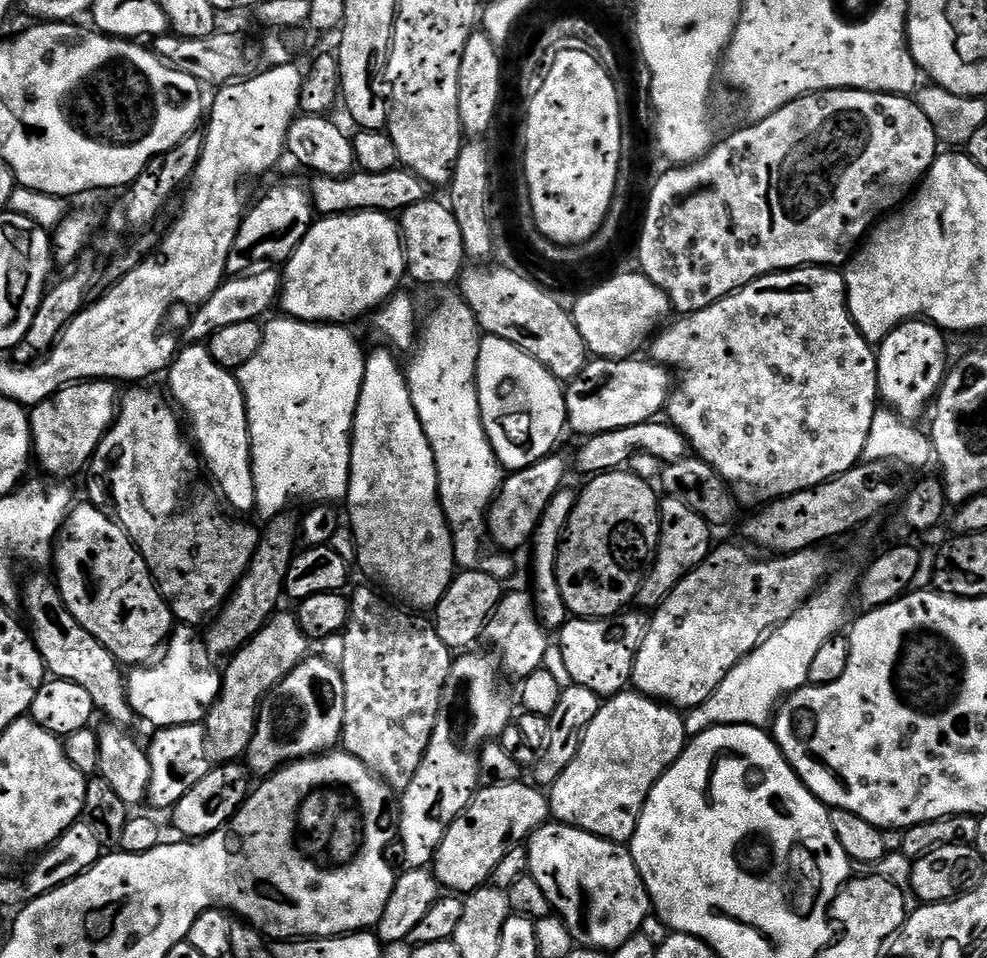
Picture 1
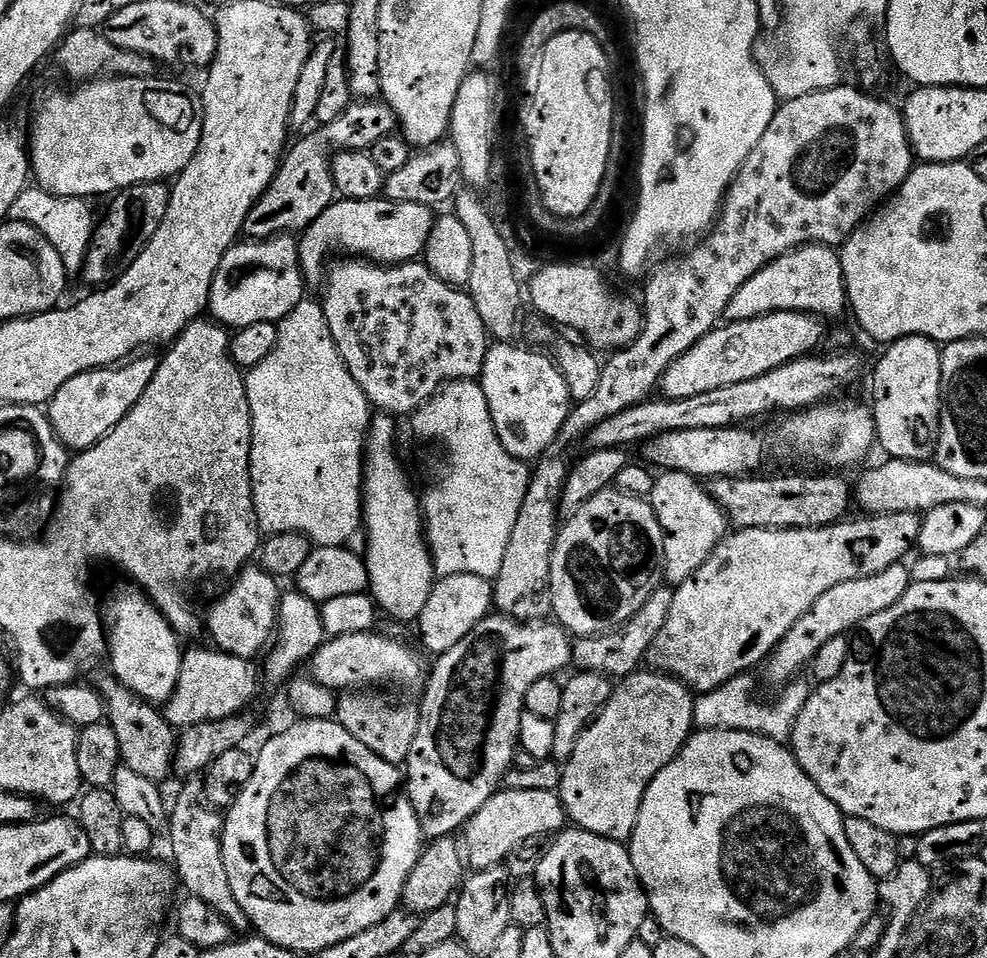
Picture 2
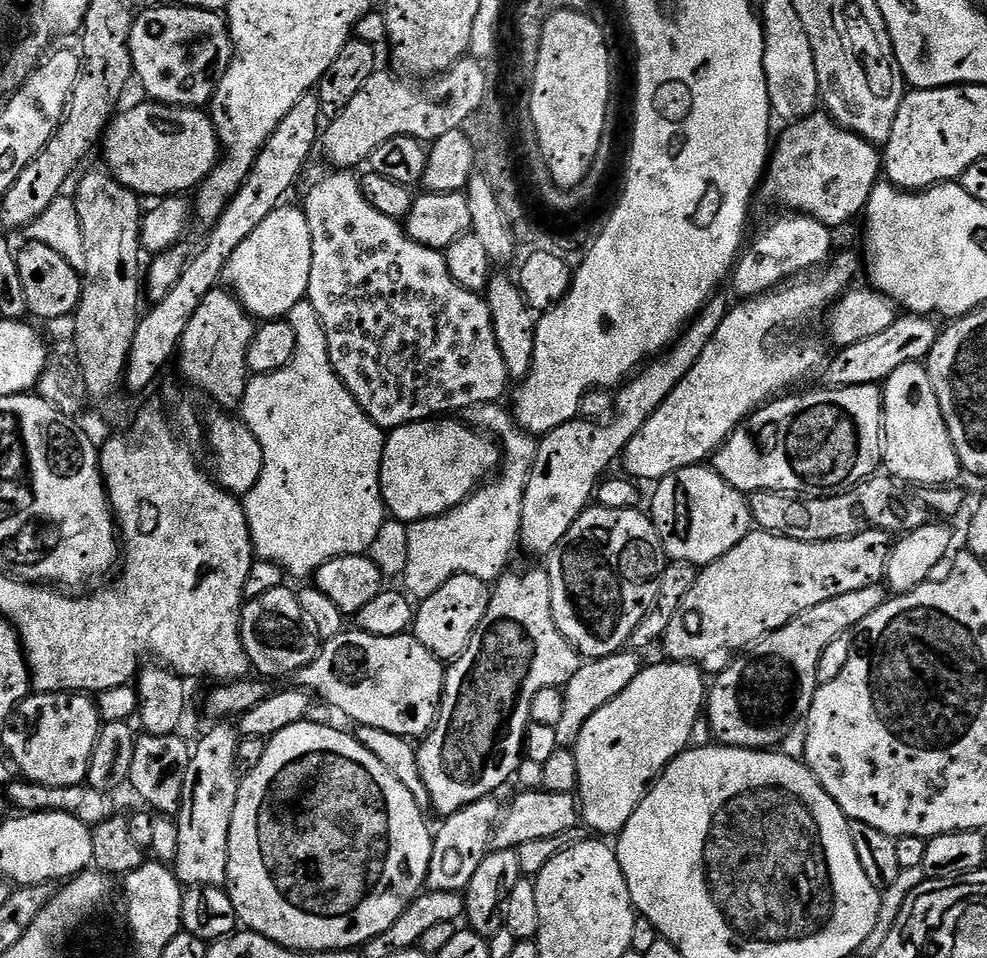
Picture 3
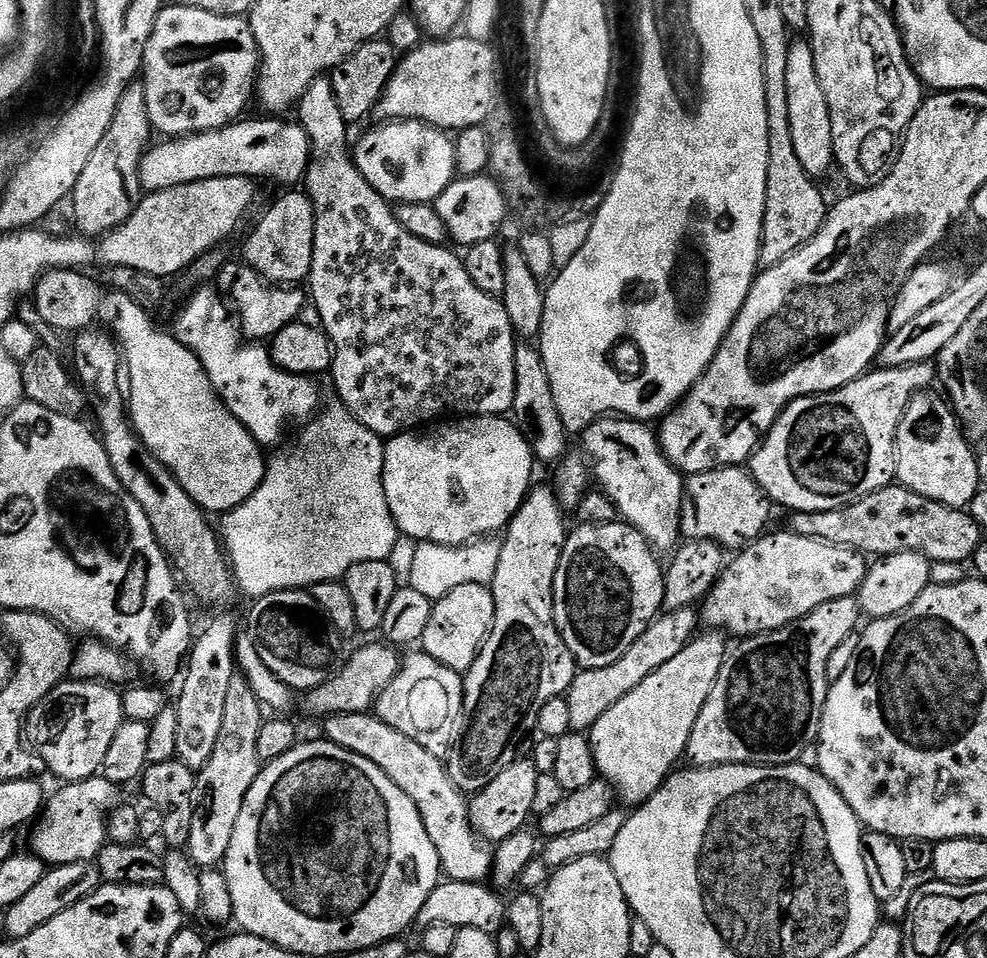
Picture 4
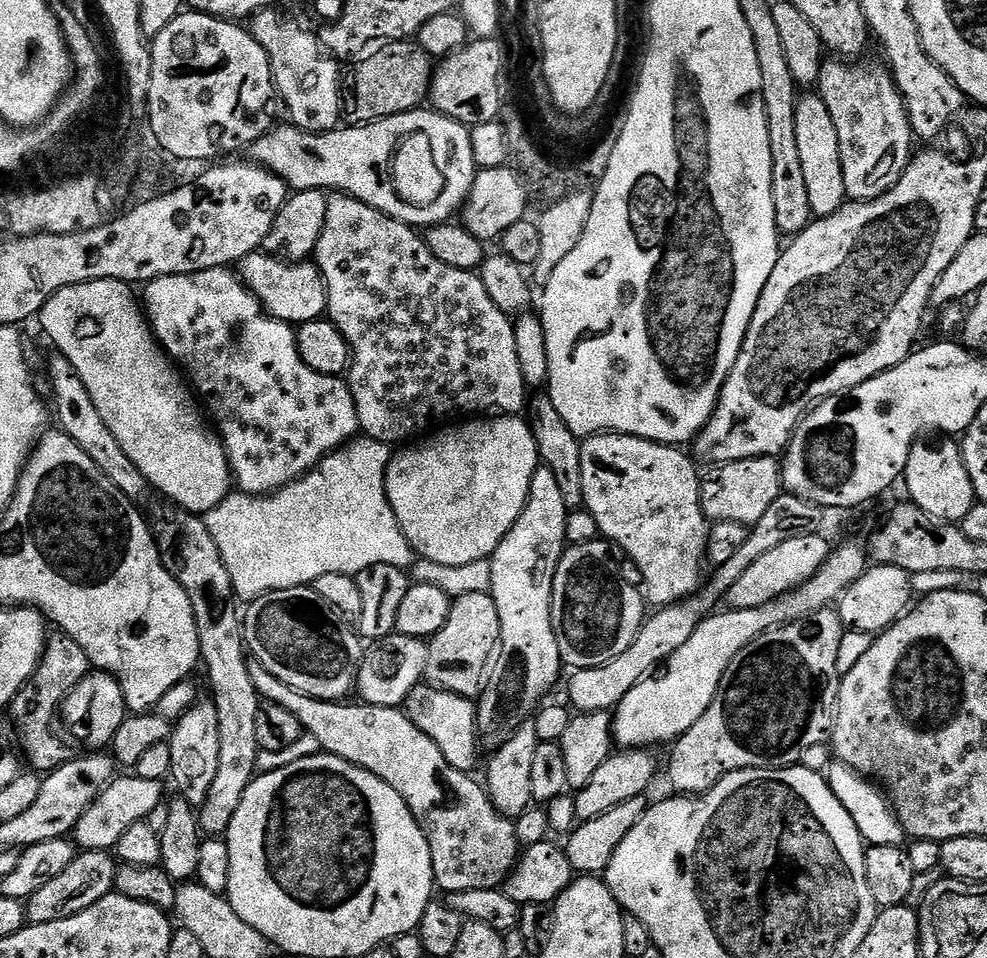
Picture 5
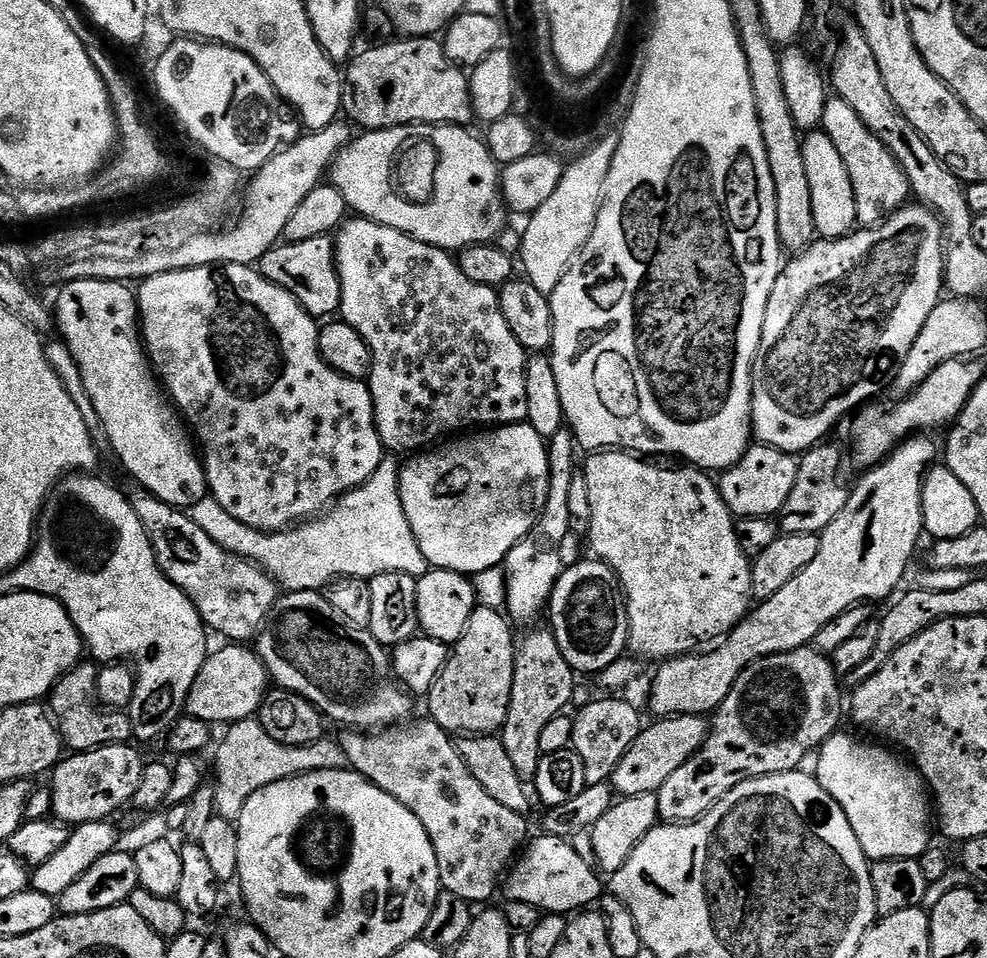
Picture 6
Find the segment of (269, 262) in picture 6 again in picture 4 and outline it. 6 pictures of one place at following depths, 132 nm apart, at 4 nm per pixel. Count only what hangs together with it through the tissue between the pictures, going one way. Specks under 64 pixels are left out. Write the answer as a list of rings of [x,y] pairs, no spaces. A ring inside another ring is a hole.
[[[247,262],[240,264],[225,263],[218,277],[218,288],[221,293],[236,296],[234,312],[238,317],[238,327],[245,337],[252,342],[268,342],[282,330],[282,326],[295,324],[306,307],[306,296],[296,286],[273,286],[259,276]]]

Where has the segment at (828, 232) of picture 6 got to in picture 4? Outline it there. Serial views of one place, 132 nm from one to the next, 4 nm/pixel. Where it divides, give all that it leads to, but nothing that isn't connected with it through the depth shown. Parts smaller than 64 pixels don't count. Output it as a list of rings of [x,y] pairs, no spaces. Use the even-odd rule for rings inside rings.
[[[796,38],[789,43],[786,54],[786,95],[790,112],[790,134],[794,137],[794,151],[802,162],[802,170],[813,178],[821,178],[833,171],[832,135],[830,134],[830,106],[826,106],[826,94],[822,94],[822,82],[818,82],[818,69],[814,66],[814,50],[807,39]]]

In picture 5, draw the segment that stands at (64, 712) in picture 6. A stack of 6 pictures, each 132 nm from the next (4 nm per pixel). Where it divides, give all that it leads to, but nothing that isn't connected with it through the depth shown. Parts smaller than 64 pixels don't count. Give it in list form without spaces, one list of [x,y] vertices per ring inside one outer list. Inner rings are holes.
[[[56,634],[44,645],[44,656],[37,666],[35,674],[28,684],[20,691],[10,705],[11,719],[18,729],[18,740],[23,751],[28,751],[26,760],[30,763],[31,771],[37,774],[47,774],[54,769],[62,767],[68,760],[73,759],[74,751],[64,740],[56,737],[52,723],[57,723],[58,713],[61,711],[64,699],[86,678],[90,665],[86,658],[86,650],[74,642],[74,638],[63,634]],[[16,719],[16,720],[15,720]],[[24,743],[24,746],[23,744]]]

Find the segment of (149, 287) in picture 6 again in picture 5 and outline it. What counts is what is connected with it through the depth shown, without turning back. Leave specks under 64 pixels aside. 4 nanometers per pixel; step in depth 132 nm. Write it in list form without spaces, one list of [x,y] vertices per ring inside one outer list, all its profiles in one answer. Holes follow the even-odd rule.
[[[231,267],[211,268],[201,272],[184,272],[181,276],[159,276],[156,280],[147,281],[143,288],[142,307],[147,315],[148,323],[152,326],[152,332],[156,335],[156,340],[161,348],[186,373],[195,395],[202,401],[207,415],[214,421],[214,427],[220,433],[220,441],[224,444],[228,455],[228,464],[232,467],[232,479],[239,491],[246,492],[250,496],[266,496],[270,492],[277,492],[279,488],[285,488],[287,484],[294,482],[298,477],[306,475],[325,456],[329,456],[331,452],[336,451],[360,432],[358,410],[354,406],[352,389],[341,377],[319,376],[314,370],[310,370],[310,366],[306,366],[306,362],[302,362],[296,345],[296,328],[268,315],[259,300],[256,299],[256,295],[245,286],[243,280]]]

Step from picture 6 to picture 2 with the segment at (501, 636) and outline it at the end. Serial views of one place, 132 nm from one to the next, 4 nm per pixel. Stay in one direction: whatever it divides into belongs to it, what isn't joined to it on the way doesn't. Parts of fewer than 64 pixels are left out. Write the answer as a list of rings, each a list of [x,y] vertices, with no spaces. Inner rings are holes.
[[[454,574],[437,579],[432,585],[432,593],[426,602],[426,610],[422,610],[418,627],[420,636],[432,654],[449,652],[474,630],[494,608],[494,584],[486,578],[478,578],[478,574]]]

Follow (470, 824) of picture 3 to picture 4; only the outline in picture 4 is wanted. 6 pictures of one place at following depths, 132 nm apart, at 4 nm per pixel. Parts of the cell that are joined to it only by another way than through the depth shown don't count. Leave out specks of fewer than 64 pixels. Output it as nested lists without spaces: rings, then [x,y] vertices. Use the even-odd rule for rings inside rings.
[[[531,758],[513,759],[512,763],[506,765],[502,774],[490,782],[481,792],[475,793],[468,800],[468,821],[476,835],[485,842],[498,845],[510,834],[525,831],[528,816],[533,815],[535,786],[537,785],[540,773],[537,772]]]

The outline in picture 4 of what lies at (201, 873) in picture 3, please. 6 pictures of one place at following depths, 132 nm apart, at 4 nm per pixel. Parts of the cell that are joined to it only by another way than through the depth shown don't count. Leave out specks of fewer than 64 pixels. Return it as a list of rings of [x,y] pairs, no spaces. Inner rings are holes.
[[[236,674],[227,687],[222,728],[214,752],[209,761],[196,772],[186,855],[197,869],[212,870],[223,865],[224,855],[230,850],[234,822],[238,822],[242,802],[246,802],[246,794],[250,786],[254,786],[262,767],[262,761],[258,758],[258,730],[265,719],[262,705],[254,690],[250,690],[243,675]]]

